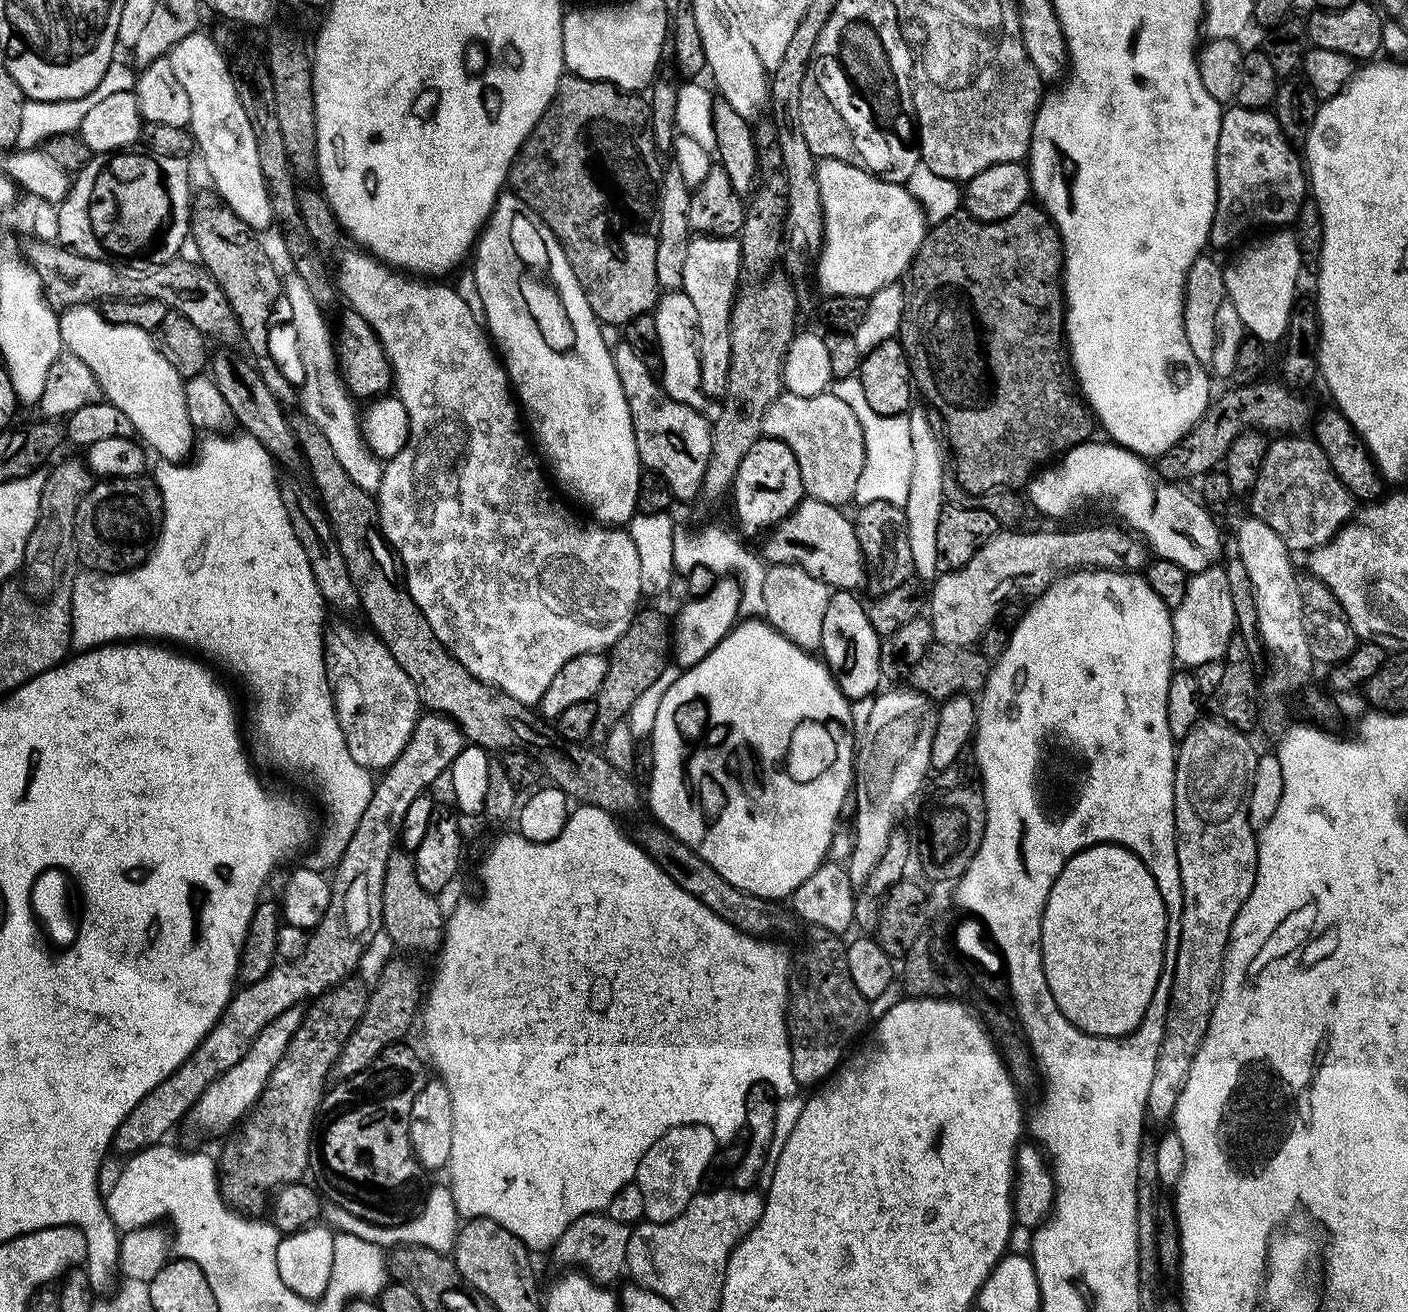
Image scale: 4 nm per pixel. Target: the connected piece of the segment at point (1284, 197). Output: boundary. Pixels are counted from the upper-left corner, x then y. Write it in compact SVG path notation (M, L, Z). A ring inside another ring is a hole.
M1228 106L1223 109L1220 117L1220 129L1218 130L1218 146L1216 147L1216 213L1212 219L1212 229L1208 235L1211 247L1224 248L1231 240L1236 240L1239 236L1246 235L1251 228L1260 228L1263 224L1272 224L1268 226L1291 225L1306 204L1306 197L1309 192L1310 181L1306 175L1305 161L1302 159L1301 153L1282 134L1275 115L1271 111L1259 108L1241 108L1239 106Z

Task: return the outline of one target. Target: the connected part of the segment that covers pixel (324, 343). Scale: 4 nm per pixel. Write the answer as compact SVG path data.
M333 333L326 338L294 338L304 378L297 391L299 411L314 422L326 437L326 442L341 463L350 480L364 491L377 493L383 474L383 463L367 445L360 425L360 416L353 403L353 397L339 371L338 356Z

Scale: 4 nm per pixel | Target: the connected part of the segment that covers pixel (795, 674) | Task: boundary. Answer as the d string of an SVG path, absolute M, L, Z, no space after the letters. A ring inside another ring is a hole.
M741 619L700 662L681 671L677 681L664 693L659 703L650 735L652 777L648 780L648 790L646 788L647 811L652 811L651 819L659 827L666 829L690 850L696 851L731 886L767 901L783 901L791 897L825 862L832 835L836 832L836 823L840 820L840 811L847 800L849 803L853 791L855 757L854 734L852 738L847 724L852 723L852 705L819 655L809 654L799 648L763 619Z

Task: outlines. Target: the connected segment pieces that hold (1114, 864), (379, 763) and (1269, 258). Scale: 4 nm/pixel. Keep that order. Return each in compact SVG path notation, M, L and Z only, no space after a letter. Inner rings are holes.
M1106 844L1106 848L1080 852L1078 858L1070 858L1068 868L1058 873L1049 890L1038 947L1047 986L1059 1008L1116 1008L1120 1000L1152 1000L1162 975L1160 932L1164 932L1164 924L1174 924L1168 913L1171 908L1173 911L1173 903L1171 906L1164 895L1165 889L1150 882L1130 848ZM1120 944L1124 944L1124 956L1116 956Z
M338 626L333 634L325 635L324 665L352 762L371 772L386 770L410 741L422 715L417 687L378 636L358 634L348 626Z
M1295 231L1269 232L1272 233L1265 240L1250 245L1232 265L1227 265L1223 271L1227 303L1231 311L1236 311L1237 318L1244 323L1244 328L1248 331L1245 333L1271 346L1275 340L1283 341L1289 333L1292 303L1296 300L1295 284L1300 280L1302 255Z

